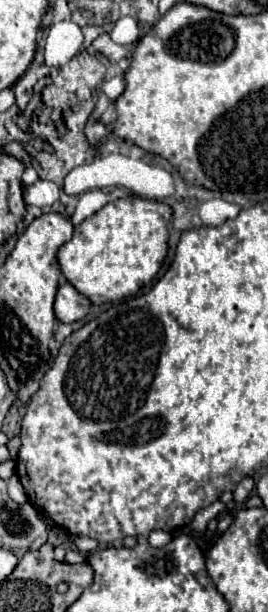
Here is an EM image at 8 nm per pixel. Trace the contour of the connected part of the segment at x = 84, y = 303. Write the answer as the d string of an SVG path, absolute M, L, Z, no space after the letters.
M60 280L60 288L54 302L54 314L60 322L76 322L82 320L92 308L92 302L82 296L68 280Z

